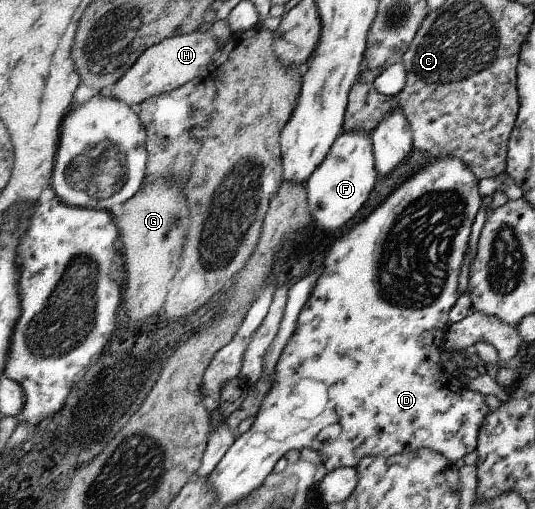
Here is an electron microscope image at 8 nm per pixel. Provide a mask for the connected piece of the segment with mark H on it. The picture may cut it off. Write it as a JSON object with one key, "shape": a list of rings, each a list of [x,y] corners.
{"shape":[[[207,31],[171,36],[148,48],[134,69],[131,69],[131,72],[128,72],[115,86],[109,87],[105,93],[140,109],[145,101],[174,92],[202,72],[210,71],[210,64],[220,47]]]}

